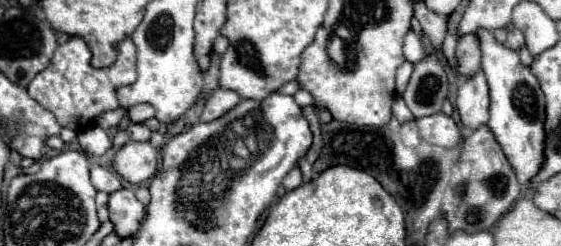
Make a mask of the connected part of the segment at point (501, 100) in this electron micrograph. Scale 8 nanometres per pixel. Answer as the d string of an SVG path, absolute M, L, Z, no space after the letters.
M487 29L475 31L481 43L481 71L489 83L491 107L487 127L493 131L501 149L505 151L509 163L513 165L519 183L529 183L529 179L539 171L543 163L543 147L545 147L545 99L539 87L537 77L529 71L529 67L521 65L519 53L511 51L503 43L495 39L495 35Z

